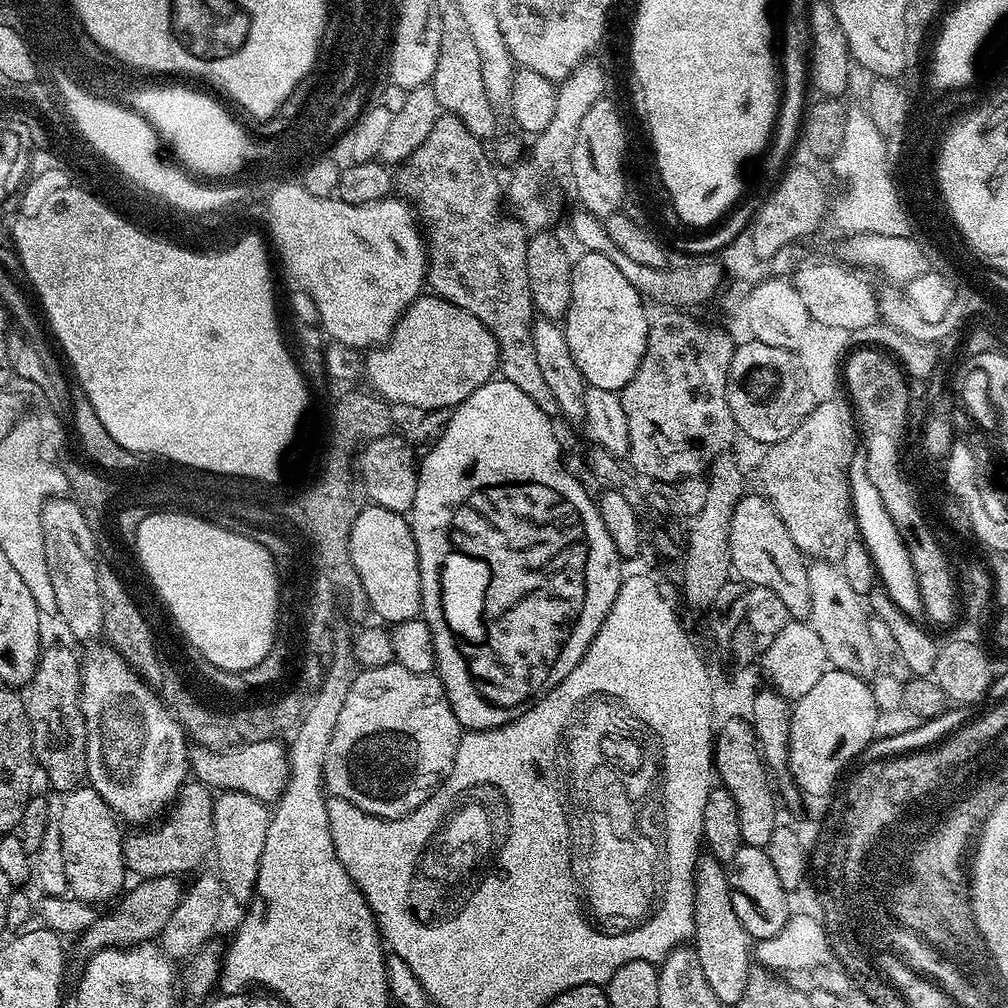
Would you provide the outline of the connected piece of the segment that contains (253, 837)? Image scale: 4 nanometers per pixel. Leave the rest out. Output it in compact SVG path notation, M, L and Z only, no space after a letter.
M221 791L214 799L214 861L215 871L224 883L225 893L236 900L251 901L256 890L258 866L266 846L266 830L270 808L265 801L245 792Z

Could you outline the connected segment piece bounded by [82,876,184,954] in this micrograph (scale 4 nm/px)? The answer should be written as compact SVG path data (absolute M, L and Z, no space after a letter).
M149 876L136 882L119 897L113 912L97 915L95 922L82 933L84 948L88 954L101 948L131 948L134 944L155 941L161 930L170 922L178 902L184 897L184 888L175 876Z

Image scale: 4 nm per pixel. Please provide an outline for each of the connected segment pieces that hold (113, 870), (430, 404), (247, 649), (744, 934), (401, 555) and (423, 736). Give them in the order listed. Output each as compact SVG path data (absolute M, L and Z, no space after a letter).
M91 786L63 793L58 823L62 834L62 858L66 861L66 882L73 897L93 906L115 901L125 891L124 842L121 821L112 807Z
M422 294L402 314L400 321L396 323L396 329L383 346L373 348L366 356L366 380L372 383L371 391L389 402L392 406L403 406L405 409L417 409L421 413L434 411L436 408L455 409L474 390L478 390L489 380L497 375L500 367L500 347L474 318L466 310L462 310L457 304L452 304L442 296L435 294Z
M150 513L138 527L134 550L149 582L156 587L155 595L168 599L170 614L175 614L176 621L184 624L183 639L200 650L210 663L222 670L244 673L268 652L268 640L272 640L272 608L276 608L276 592L272 592L276 580L272 580L268 556L256 544L248 544L240 536L228 536L220 528L208 528L200 520L188 520L188 516Z
M711 854L701 855L696 862L692 940L698 954L698 962L702 962L702 974L706 974L706 982L710 982L710 990L714 990L714 998L721 1000L725 1006L735 1006L746 990L748 977L752 975L754 967L754 941L749 936L746 926L742 926L742 922L738 922L738 914L734 914L732 891L728 885L728 873L725 865Z
M369 503L354 518L354 526L350 530L350 558L362 578L362 586L366 586L368 607L382 619L388 620L389 625L401 624L407 620L415 620L421 615L420 607L420 563L416 553L416 543L412 537L412 525L403 515L393 510L383 509L382 506Z
M395 662L377 668L365 668L357 671L354 678L354 686L346 694L346 702L342 702L342 710L338 713L338 722L334 726L334 734L330 737L330 746L326 749L324 759L324 786L328 796L346 798L358 810L362 810L371 816L380 816L384 820L401 820L403 816L409 816L418 806L422 806L431 796L440 789L440 784L450 774L454 766L454 758L458 754L462 729L454 710L448 701L448 695L444 689L444 683L436 674L414 674L414 670L406 670Z

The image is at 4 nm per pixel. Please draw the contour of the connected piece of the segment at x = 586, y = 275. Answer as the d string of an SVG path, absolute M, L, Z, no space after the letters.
M585 251L581 256L581 260L577 259L572 266L572 293L570 294L570 306L568 307L568 315L565 316L562 321L562 327L566 334L566 342L570 342L570 354L574 354L574 363L578 365L578 370L582 370L582 378L587 387L597 387L599 389L619 393L630 382L630 378L634 378L634 374L642 362L644 351L648 345L650 316L647 316L647 314L644 313L644 308L640 305L640 303L642 303L642 297L639 290L635 289L634 286L626 280L625 275L623 275L621 271L614 266L614 263L610 262L605 255Z

